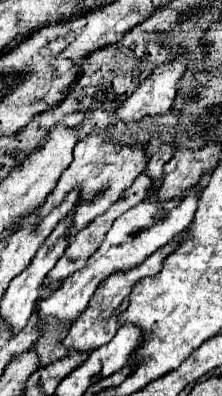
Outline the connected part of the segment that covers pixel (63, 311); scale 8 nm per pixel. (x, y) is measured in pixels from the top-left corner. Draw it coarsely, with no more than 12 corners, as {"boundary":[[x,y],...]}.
{"boundary":[[203,182],[113,222],[87,266],[37,304],[71,322],[111,274],[187,230]]}

